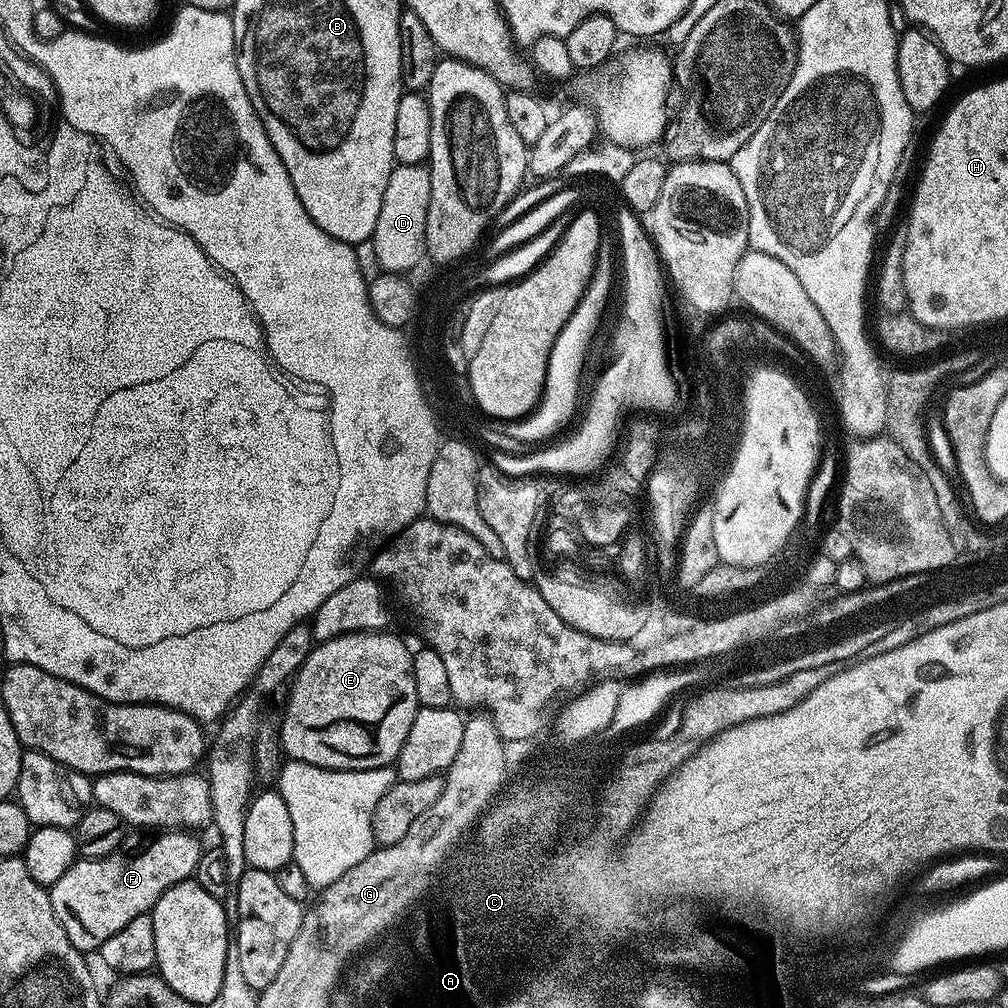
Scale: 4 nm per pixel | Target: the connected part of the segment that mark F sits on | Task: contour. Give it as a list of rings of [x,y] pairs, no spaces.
[[[164,830],[153,836],[156,837],[137,852],[117,850],[97,860],[77,859],[76,863],[70,866],[70,870],[66,870],[66,874],[62,874],[62,878],[58,878],[58,882],[51,885],[53,912],[58,922],[62,922],[66,938],[70,938],[70,942],[79,952],[97,951],[102,942],[106,942],[110,934],[118,934],[118,930],[122,930],[122,926],[126,926],[130,918],[151,913],[158,898],[162,898],[162,894],[170,890],[170,886],[189,879],[195,873],[196,863],[202,851],[202,844],[192,837],[195,835],[184,830]]]

